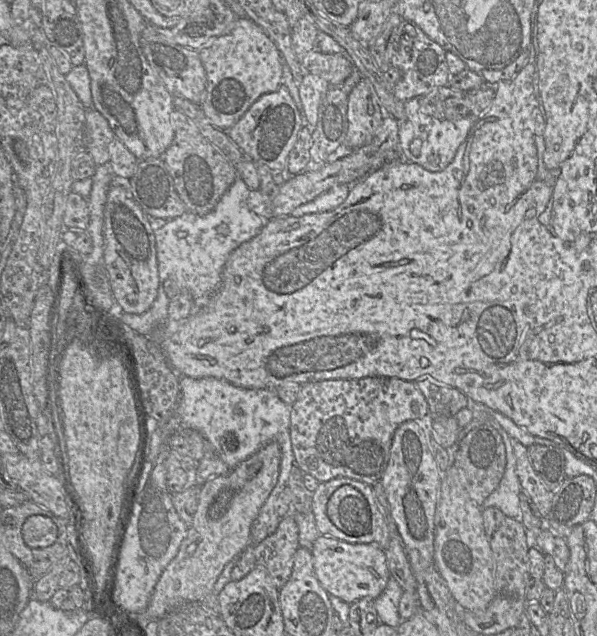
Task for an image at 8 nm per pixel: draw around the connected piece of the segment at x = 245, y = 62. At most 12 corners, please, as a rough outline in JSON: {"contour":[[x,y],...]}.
{"contour":[[251,19],[198,50],[200,104],[230,129],[282,85],[282,55]]}

